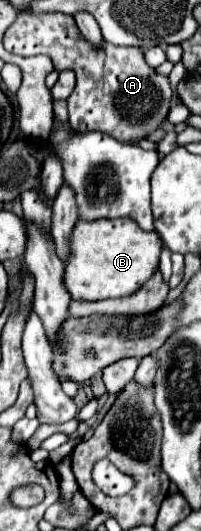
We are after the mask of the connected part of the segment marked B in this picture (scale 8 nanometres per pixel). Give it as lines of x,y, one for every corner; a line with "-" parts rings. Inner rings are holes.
130,218
80,222
70,236
70,254
64,262
64,286
72,300
122,298
136,292
160,264
162,238
144,232

